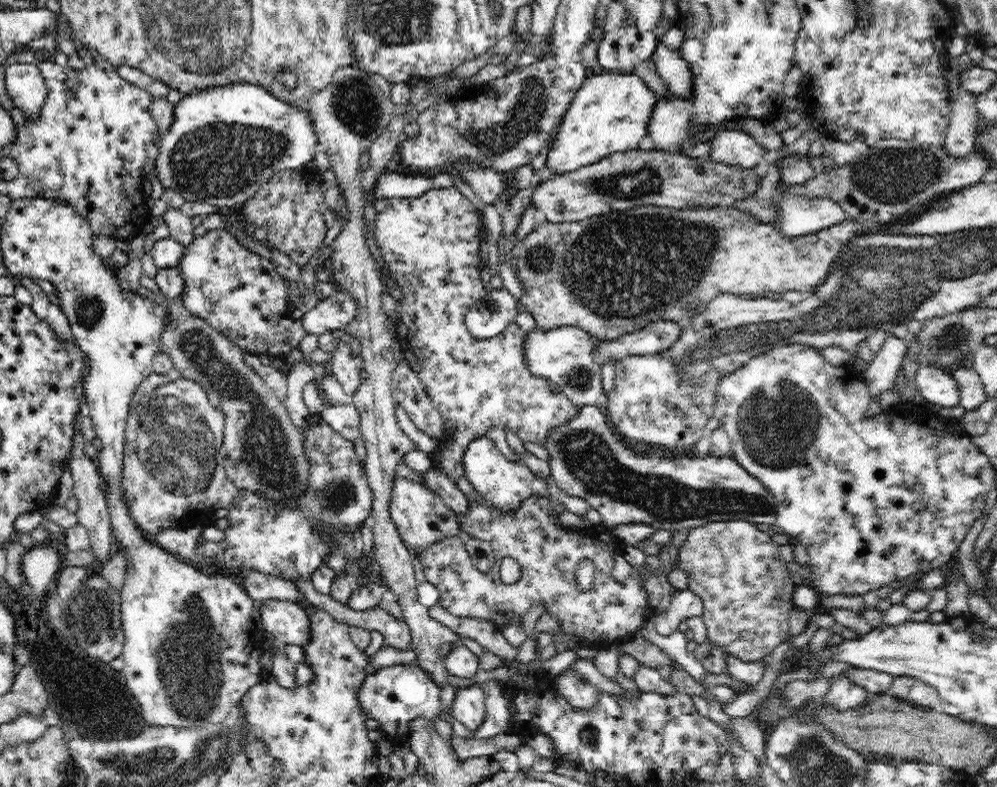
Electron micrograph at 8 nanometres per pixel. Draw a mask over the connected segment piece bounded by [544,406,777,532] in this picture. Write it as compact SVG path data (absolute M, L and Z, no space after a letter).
M596 406L578 407L578 415L573 420L554 428L546 436L545 447L548 450L550 471L556 486L566 492L566 496L584 498L589 508L600 513L600 524L607 528L621 524L648 524L654 530L673 530L701 527L718 521L746 520L758 524L770 524L776 520L777 503L766 492L762 483L745 470L731 456L714 456L706 458L686 456L686 458L662 458L657 454L642 456L635 454L611 431L606 414Z

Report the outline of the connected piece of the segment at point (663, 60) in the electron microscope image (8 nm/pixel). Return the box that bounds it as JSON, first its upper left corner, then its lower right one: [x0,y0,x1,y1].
[650,42,692,98]

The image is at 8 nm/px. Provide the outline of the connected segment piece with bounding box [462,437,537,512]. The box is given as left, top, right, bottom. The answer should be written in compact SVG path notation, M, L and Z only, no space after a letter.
M481 437L472 440L462 461L466 466L465 479L469 480L485 500L503 512L514 512L526 498L533 496L532 482L537 478L535 474L524 463L508 460L492 439Z

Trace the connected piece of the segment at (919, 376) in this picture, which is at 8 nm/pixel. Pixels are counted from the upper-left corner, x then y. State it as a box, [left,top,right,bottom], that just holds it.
[914,368,960,407]

